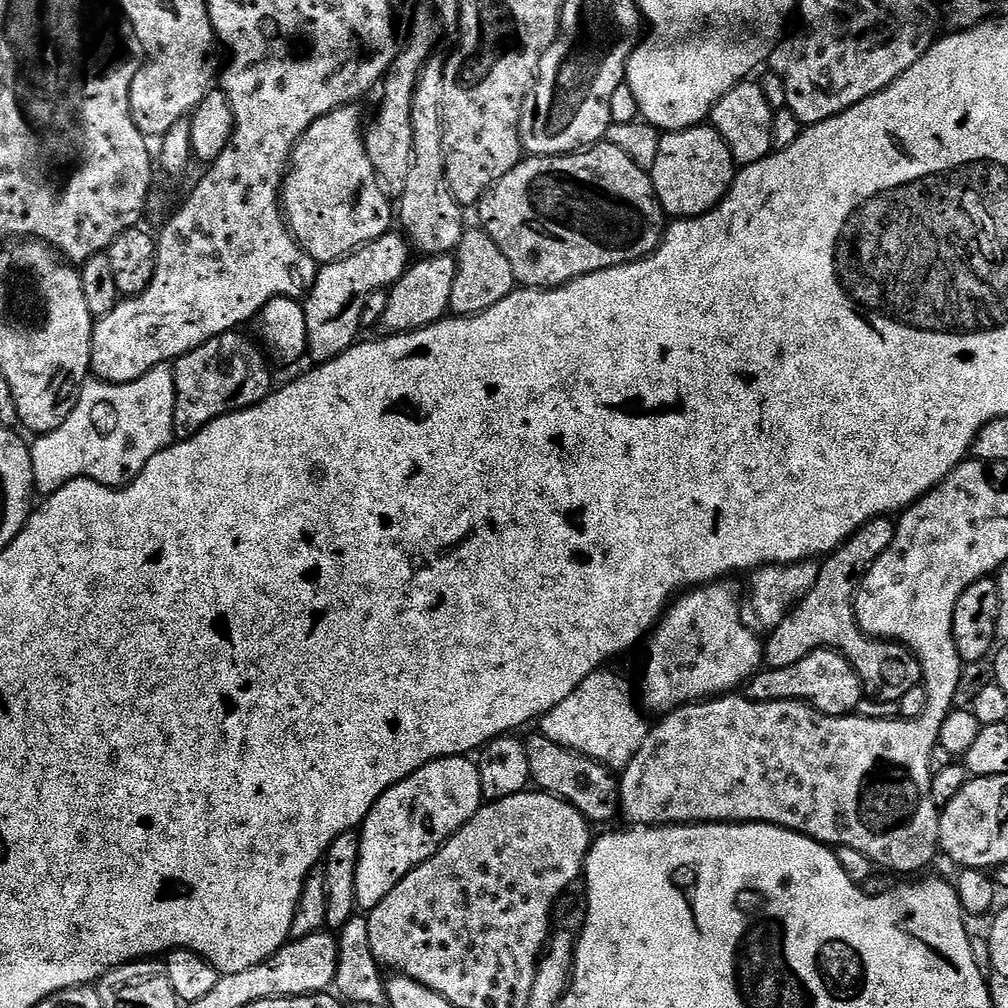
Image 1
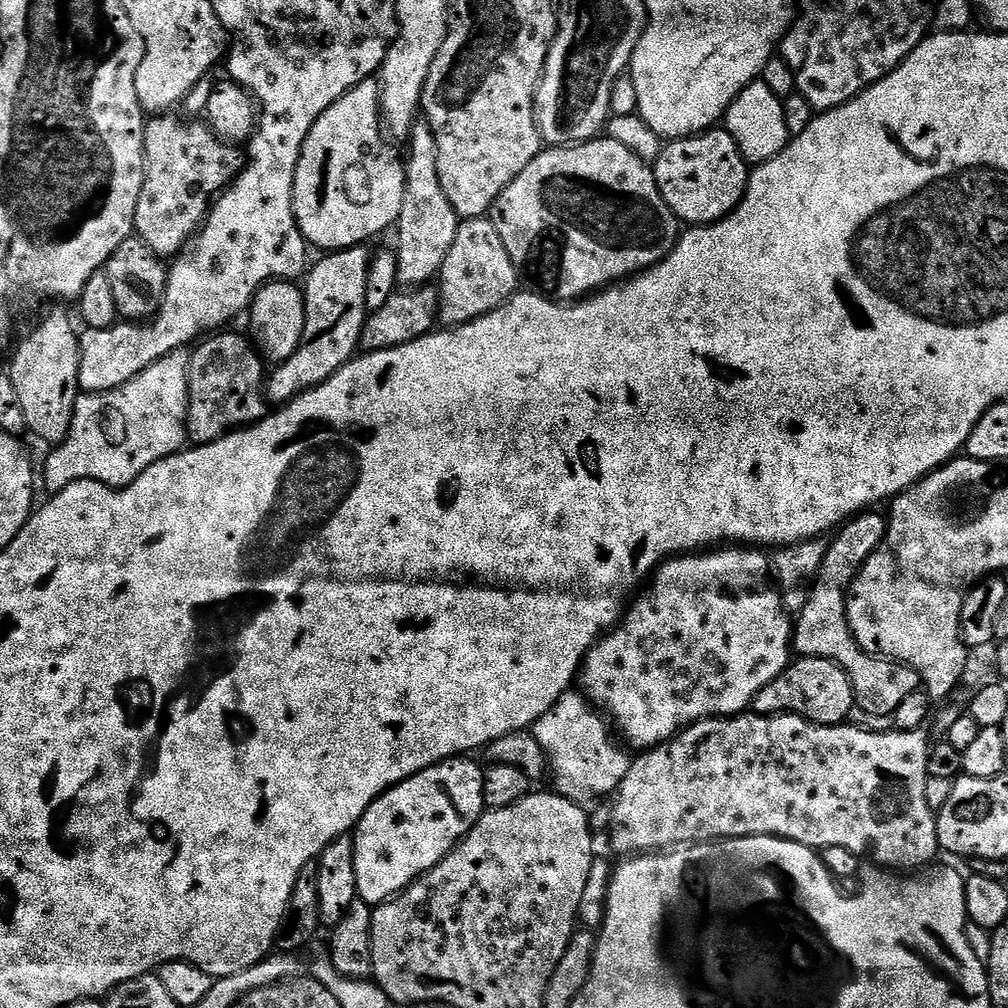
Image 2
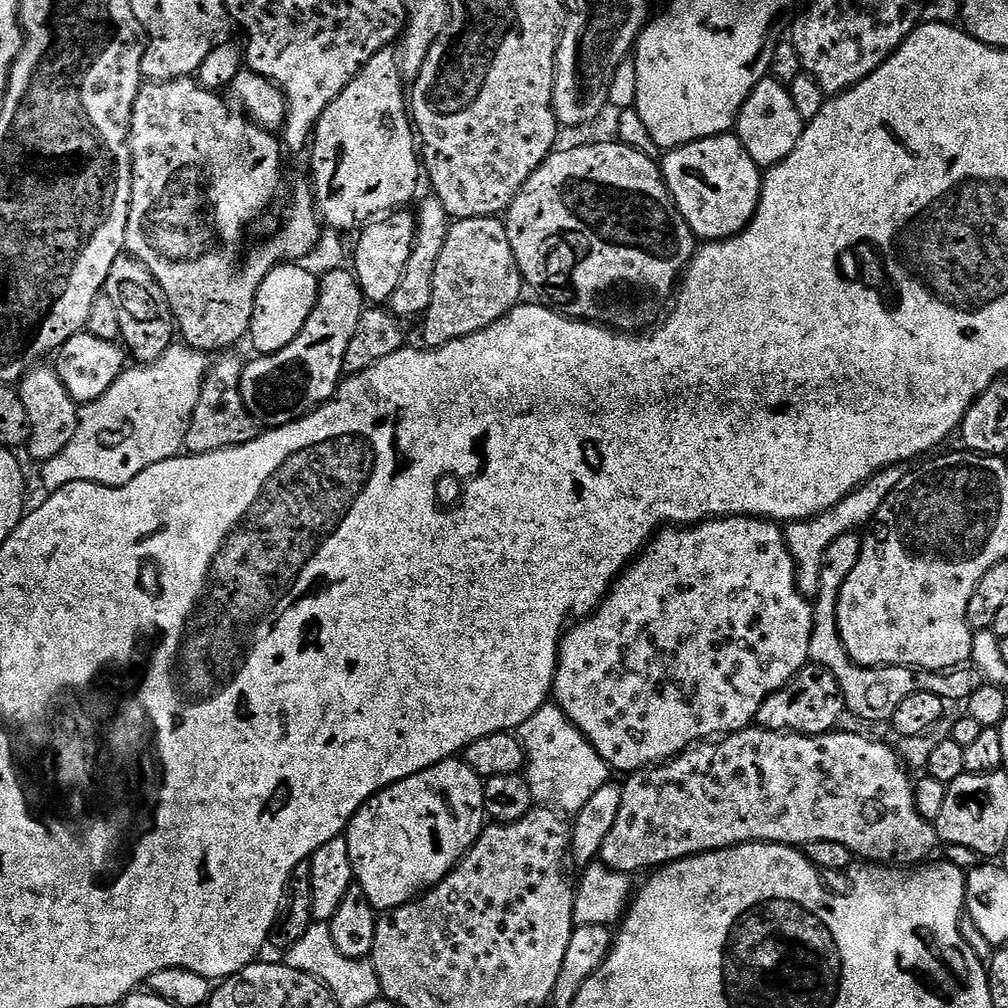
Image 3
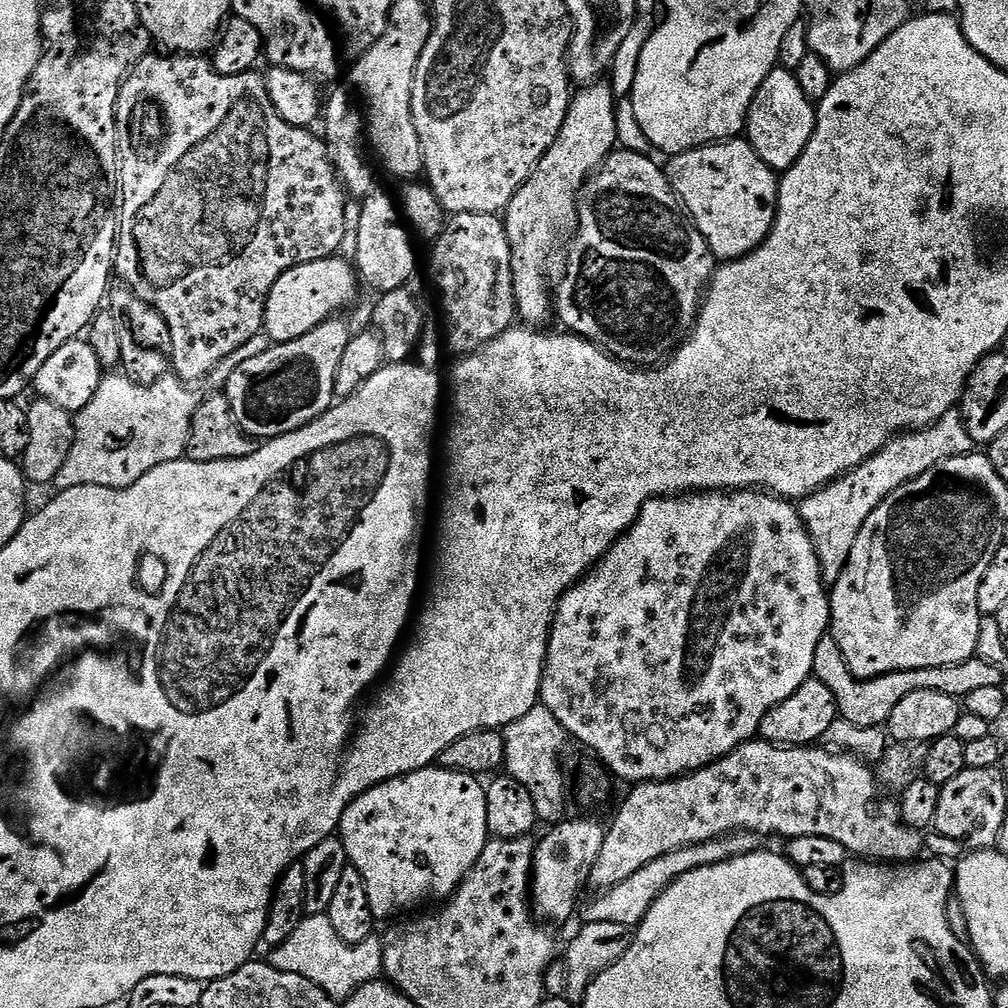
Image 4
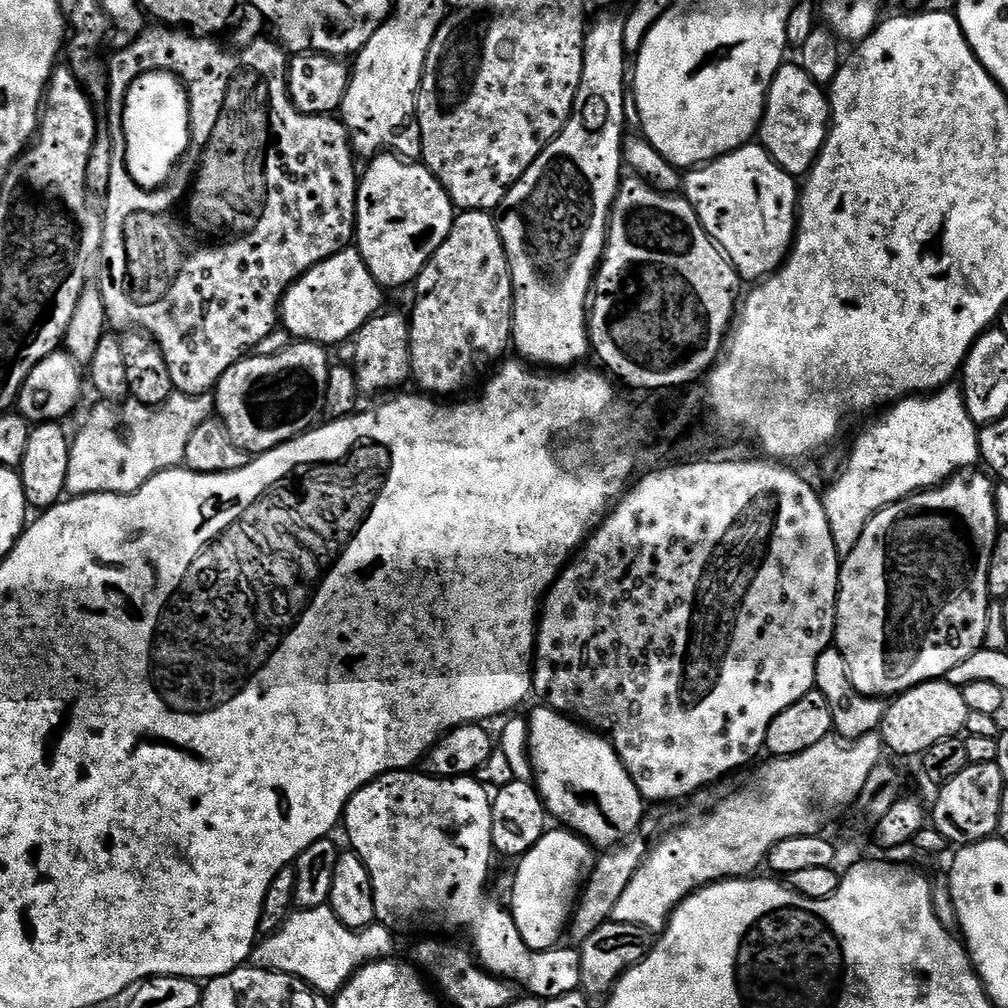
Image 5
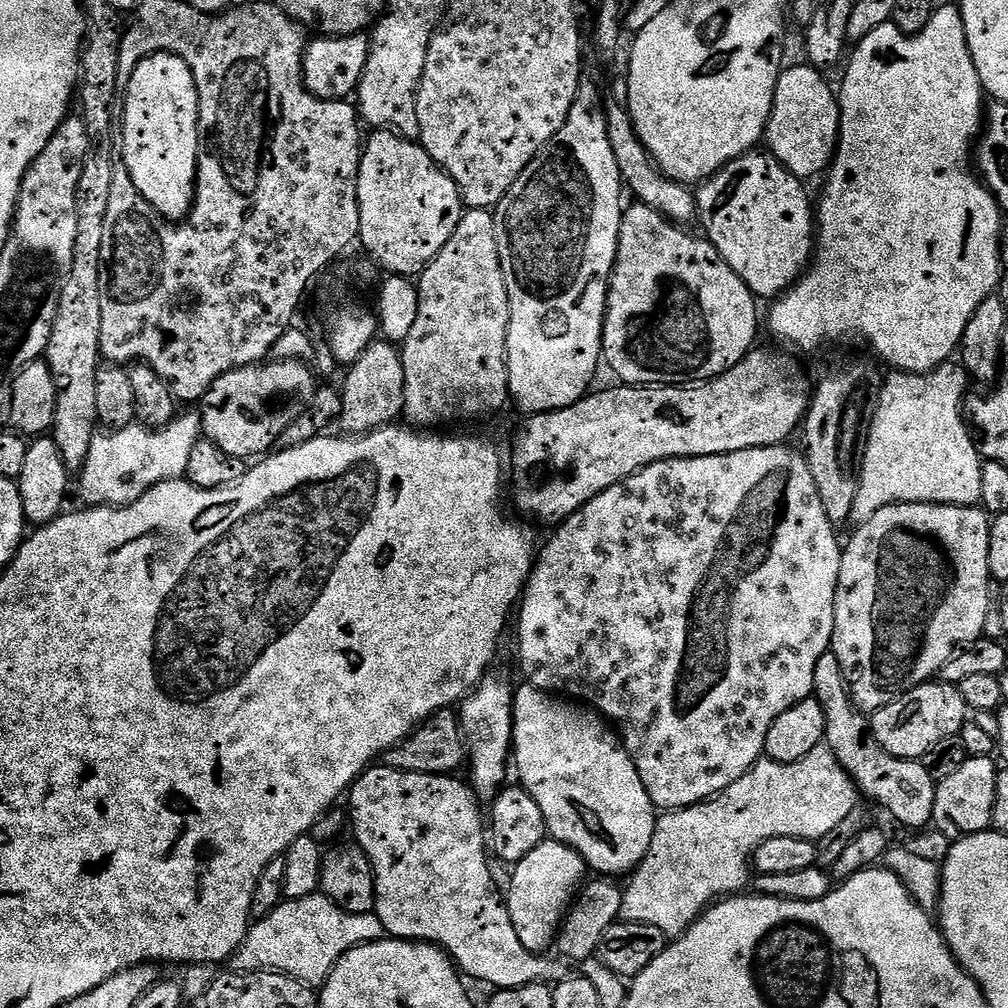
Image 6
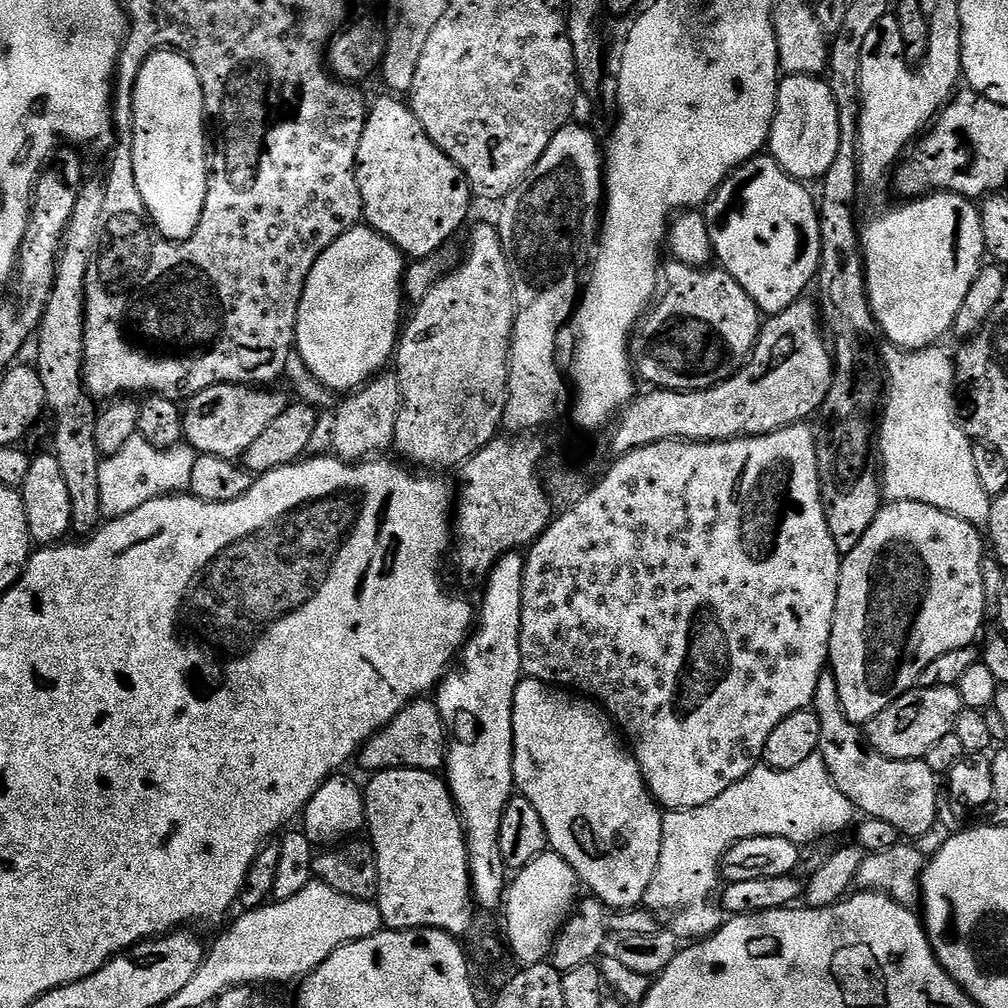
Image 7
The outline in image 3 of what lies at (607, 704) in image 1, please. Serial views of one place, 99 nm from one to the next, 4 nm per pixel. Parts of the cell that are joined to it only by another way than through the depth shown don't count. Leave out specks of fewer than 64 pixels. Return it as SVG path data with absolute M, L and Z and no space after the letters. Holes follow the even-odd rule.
M549 702L534 710L534 714L530 714L530 718L526 718L524 725L518 729L518 735L524 743L526 763L523 775L537 805L555 808L561 814L575 814L582 810L582 806L586 806L586 802L590 802L590 798L594 798L594 794L598 794L598 790L602 790L602 786L610 783L608 763L600 757L598 750L594 750L594 746L590 746L587 738L568 721L568 716L556 703Z

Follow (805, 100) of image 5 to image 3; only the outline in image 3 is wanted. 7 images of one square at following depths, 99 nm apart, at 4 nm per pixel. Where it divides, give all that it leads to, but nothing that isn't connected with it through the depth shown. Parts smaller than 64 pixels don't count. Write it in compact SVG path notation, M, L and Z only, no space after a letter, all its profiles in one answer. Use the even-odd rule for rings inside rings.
M765 78L758 82L758 86L754 86L750 98L740 107L734 135L742 142L750 158L754 158L756 165L761 170L767 170L792 153L794 146L798 146L805 127L806 121L802 114L798 114L794 98L790 98L787 87L775 78Z

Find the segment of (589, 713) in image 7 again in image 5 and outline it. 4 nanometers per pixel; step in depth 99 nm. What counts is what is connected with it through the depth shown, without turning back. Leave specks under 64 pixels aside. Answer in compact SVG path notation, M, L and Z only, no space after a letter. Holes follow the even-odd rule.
M539 706L527 717L528 722L528 758L532 762L534 783L537 792L544 800L549 817L553 821L561 820L565 829L587 840L596 850L607 850L623 845L627 836L632 836L641 827L645 819L646 801L638 786L626 774L626 768L618 758L608 737L587 726L581 726L573 717L555 712L553 708Z

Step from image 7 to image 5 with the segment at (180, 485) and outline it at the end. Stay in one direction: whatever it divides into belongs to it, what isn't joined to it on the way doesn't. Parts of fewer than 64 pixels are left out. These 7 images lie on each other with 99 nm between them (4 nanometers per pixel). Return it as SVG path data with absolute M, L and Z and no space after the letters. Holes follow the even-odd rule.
M173 394L159 408L148 408L129 399L113 406L97 403L80 433L71 441L72 453L66 470L66 492L69 497L89 496L95 492L137 492L150 478L184 464L190 434L206 418L210 404L204 396Z

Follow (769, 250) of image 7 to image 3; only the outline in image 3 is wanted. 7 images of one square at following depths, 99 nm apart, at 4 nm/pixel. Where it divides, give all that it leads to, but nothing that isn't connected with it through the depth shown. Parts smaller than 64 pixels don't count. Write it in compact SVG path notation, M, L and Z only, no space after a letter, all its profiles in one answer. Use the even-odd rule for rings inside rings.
M734 134L702 138L671 149L663 157L662 175L682 218L704 242L729 240L747 228L758 210L764 185L761 168Z

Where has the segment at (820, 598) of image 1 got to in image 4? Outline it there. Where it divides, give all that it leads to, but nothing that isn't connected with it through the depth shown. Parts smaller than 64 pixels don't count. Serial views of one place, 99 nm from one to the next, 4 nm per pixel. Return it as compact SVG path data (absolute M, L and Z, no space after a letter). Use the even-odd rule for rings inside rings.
M831 638L818 642L818 650L814 650L812 676L821 680L829 688L830 694L834 694L839 719L854 722L854 726L875 728L887 725L890 714L894 714L894 706L898 706L898 702L906 698L906 694L914 694L918 690L938 690L942 694L962 698L974 690L1002 684L1000 669L979 658L941 668L915 668L905 672L891 672L885 676L861 678L850 670L842 650L838 650L838 642Z

